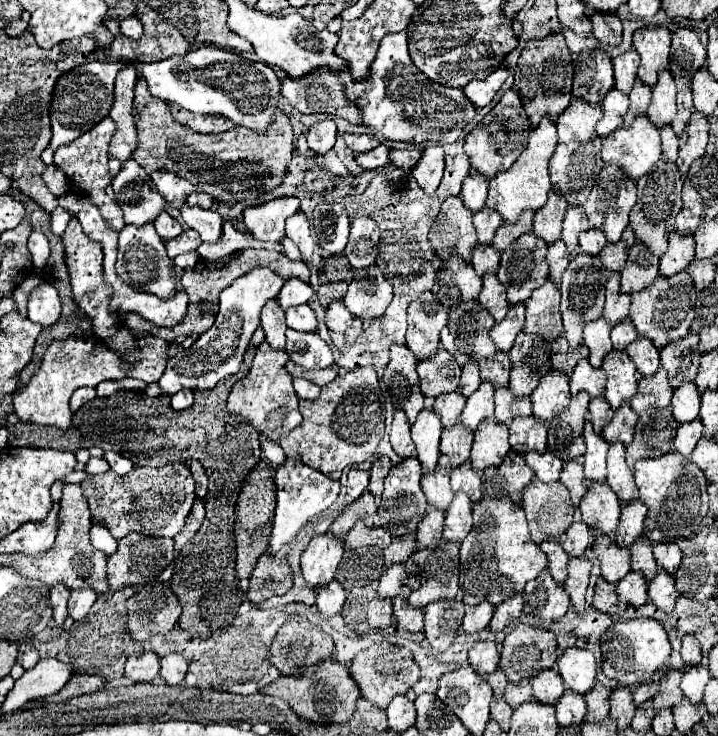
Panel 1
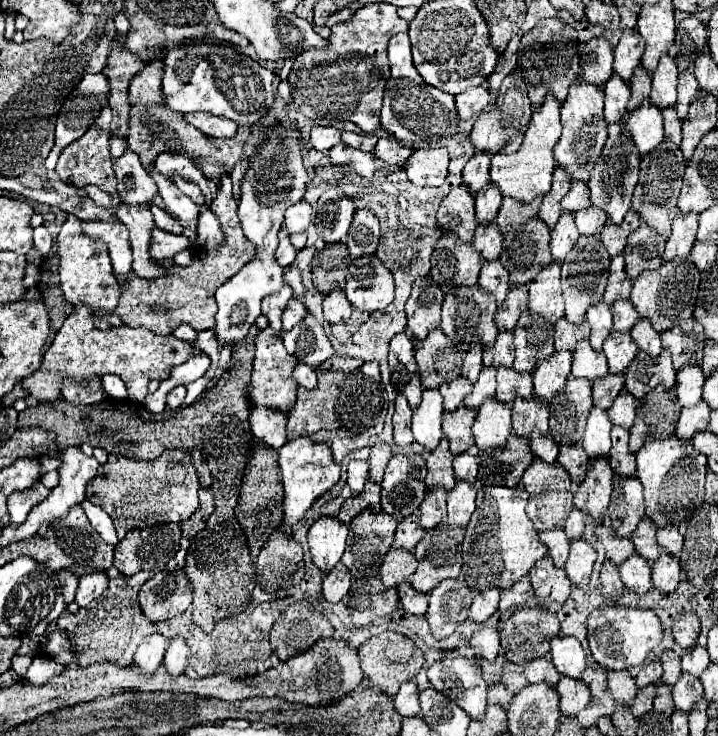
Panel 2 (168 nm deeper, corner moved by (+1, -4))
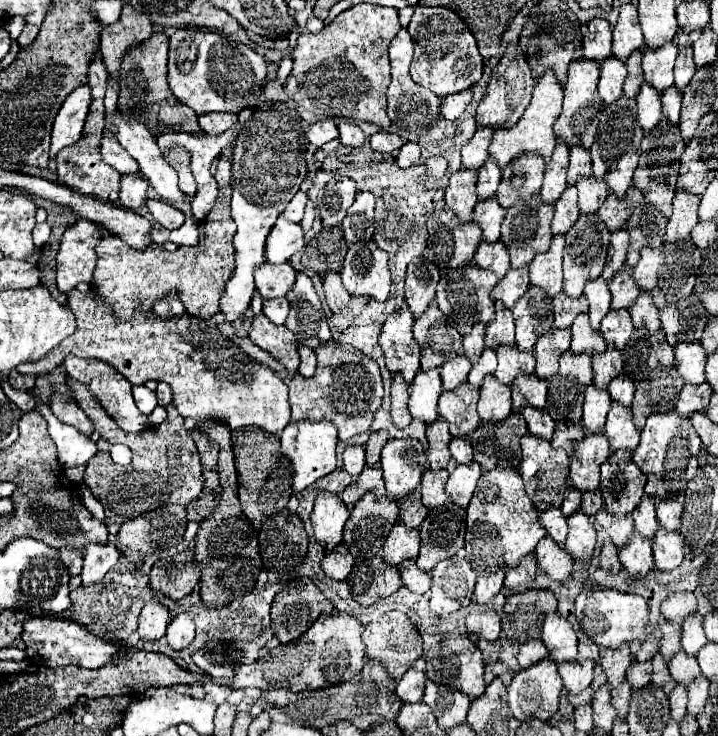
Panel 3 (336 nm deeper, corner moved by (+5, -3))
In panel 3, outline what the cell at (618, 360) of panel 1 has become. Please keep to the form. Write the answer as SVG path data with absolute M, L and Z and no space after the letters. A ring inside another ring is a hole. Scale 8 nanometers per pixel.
M608 312L602 320L600 332L608 344L614 344L616 348L624 348L626 342L630 340L630 334L634 332L630 312Z

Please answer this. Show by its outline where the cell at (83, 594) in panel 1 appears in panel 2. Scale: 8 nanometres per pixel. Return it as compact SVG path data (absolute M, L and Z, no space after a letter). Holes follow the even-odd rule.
M104 571L90 573L80 579L74 601L78 603L78 607L88 607L94 599L98 599L104 593L106 587L108 587L108 575Z

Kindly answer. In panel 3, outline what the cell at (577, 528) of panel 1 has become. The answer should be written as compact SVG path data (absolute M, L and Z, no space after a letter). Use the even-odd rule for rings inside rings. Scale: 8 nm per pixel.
M568 488L564 494L564 502L562 502L562 512L566 516L570 516L572 512L576 512L580 508L580 500L582 500L582 492L578 492L576 488Z

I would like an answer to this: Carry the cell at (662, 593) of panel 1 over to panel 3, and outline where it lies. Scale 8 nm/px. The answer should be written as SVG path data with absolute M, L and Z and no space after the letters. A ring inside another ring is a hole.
M658 528L654 534L654 564L658 570L674 570L682 564L684 558L684 538L680 530L668 532L666 528Z

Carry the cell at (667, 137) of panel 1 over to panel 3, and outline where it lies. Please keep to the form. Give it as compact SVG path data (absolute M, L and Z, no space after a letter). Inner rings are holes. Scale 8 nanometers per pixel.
M674 86L662 92L662 116L668 118L672 124L678 124L680 106L682 106L682 94Z

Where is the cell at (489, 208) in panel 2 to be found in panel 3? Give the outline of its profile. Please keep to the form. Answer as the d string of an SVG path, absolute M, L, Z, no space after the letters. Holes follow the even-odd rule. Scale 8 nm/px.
M486 160L482 168L478 168L478 198L486 200L496 194L496 188L500 184L500 168L494 164L494 160Z

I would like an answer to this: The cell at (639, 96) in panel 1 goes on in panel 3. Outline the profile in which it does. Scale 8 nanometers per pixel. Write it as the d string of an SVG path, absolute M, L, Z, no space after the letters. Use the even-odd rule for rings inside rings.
M634 52L626 62L628 62L628 78L624 82L624 94L628 98L634 98L640 92L640 86L644 82L642 66L640 66L640 52Z

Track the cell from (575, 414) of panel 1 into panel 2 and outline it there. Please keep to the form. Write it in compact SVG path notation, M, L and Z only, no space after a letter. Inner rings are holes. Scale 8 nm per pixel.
M568 377L568 383L548 405L550 437L556 443L576 445L582 441L586 417L592 409L592 383L578 377Z

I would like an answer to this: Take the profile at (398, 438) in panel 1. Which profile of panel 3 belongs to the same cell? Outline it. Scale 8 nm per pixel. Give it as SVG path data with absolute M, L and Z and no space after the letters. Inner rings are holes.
M394 374L394 378L392 378L392 408L390 408L390 414L392 414L394 424L398 428L406 428L412 420L412 416L408 412L408 384L398 374Z

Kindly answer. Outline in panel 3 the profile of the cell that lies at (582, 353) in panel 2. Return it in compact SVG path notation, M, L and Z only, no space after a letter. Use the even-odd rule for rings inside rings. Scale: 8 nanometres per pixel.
M586 314L578 316L572 324L572 346L570 346L570 350L574 354L580 354L580 352L594 354L594 352L606 350L606 342L602 340L602 334L598 330L590 328L590 320Z

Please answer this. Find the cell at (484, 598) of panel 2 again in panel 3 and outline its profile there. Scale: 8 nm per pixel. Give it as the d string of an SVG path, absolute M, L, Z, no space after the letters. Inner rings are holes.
M498 568L496 572L480 574L476 580L474 596L480 604L486 604L502 590L502 586L504 586L504 568Z

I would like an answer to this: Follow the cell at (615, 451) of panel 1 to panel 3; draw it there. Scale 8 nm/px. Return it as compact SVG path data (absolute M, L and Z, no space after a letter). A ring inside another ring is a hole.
M612 402L612 408L606 418L604 432L610 442L610 450L634 450L640 440L640 430L632 422L632 410L630 406Z

